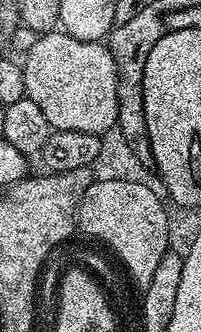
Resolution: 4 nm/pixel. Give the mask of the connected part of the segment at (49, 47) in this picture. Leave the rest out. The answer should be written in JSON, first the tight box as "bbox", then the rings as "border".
{"bbox":[23,32,119,135],"border":[[[64,32],[42,34],[23,56],[25,96],[47,116],[53,130],[104,135],[114,129],[119,112],[117,66],[104,41],[75,40]]]}

